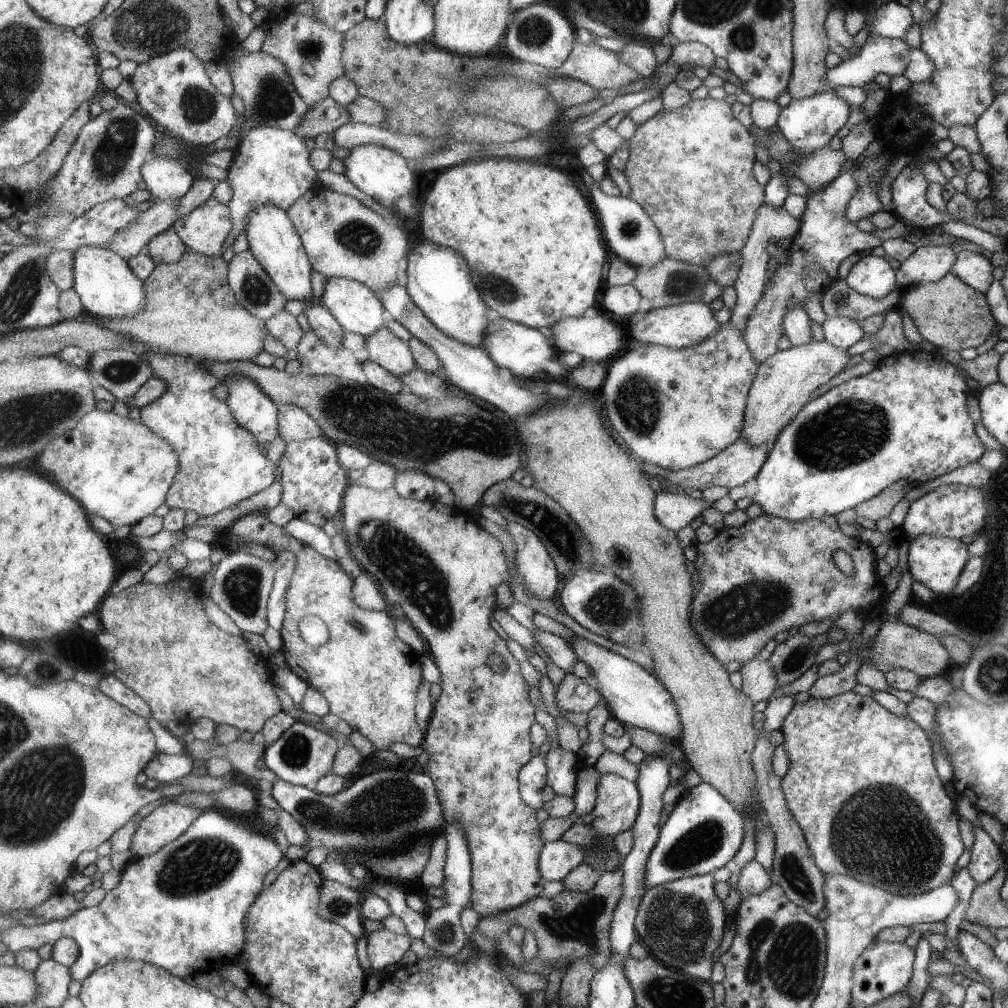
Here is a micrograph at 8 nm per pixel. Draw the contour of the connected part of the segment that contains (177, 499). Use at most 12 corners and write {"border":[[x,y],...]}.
{"border":[[142,358],[141,419],[180,453],[166,502],[216,516],[275,483],[200,359]]}

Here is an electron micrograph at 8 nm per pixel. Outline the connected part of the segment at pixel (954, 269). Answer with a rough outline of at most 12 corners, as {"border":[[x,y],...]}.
{"border":[[955,254],[949,274],[985,292],[993,266],[980,254]]}

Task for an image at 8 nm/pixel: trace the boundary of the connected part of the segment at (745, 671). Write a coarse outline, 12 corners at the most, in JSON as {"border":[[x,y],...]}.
{"border":[[767,661],[741,665],[741,692],[753,704],[766,701],[775,684]]}

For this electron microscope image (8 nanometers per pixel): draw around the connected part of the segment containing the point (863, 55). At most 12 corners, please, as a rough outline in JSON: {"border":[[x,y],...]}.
{"border":[[867,38],[856,57],[825,72],[825,89],[903,76],[909,46]]}

